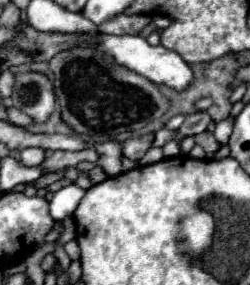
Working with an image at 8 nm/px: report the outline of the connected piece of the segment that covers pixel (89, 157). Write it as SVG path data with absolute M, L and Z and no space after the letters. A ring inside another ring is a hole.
M82 149L82 151L54 151L50 157L44 159L44 163L40 165L46 173L54 173L66 167L76 167L80 161L98 161L98 153L96 149Z

